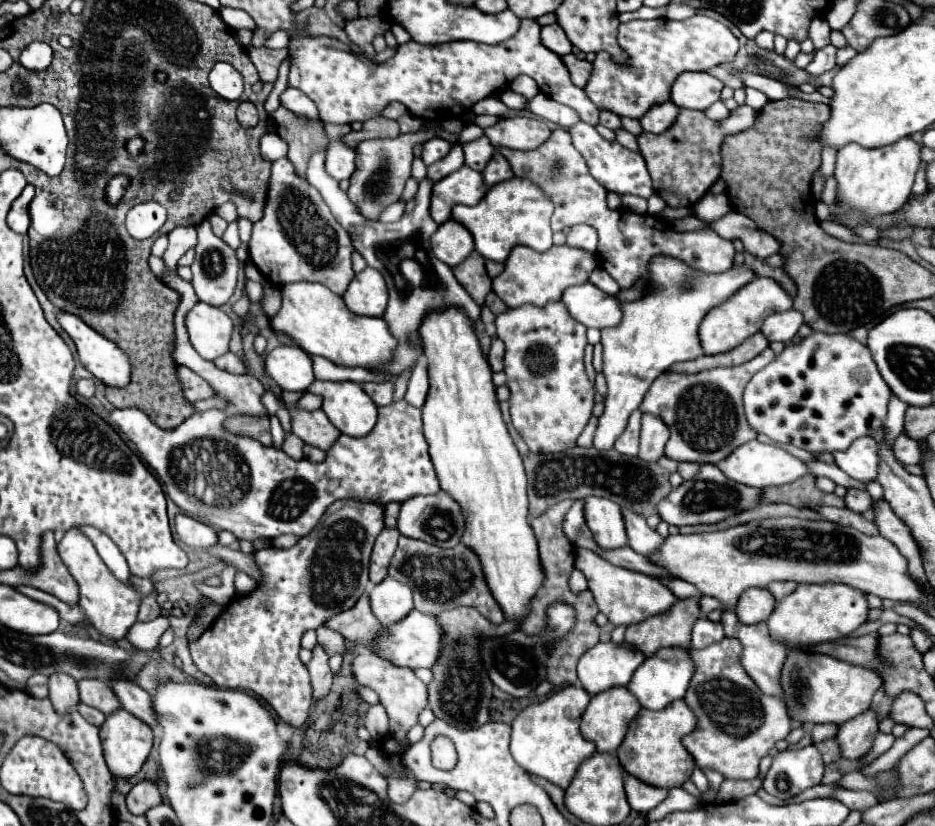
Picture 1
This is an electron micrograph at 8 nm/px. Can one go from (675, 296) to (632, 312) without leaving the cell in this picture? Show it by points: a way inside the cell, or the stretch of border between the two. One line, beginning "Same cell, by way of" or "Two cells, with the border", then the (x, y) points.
Same cell, by way of (654, 304)

